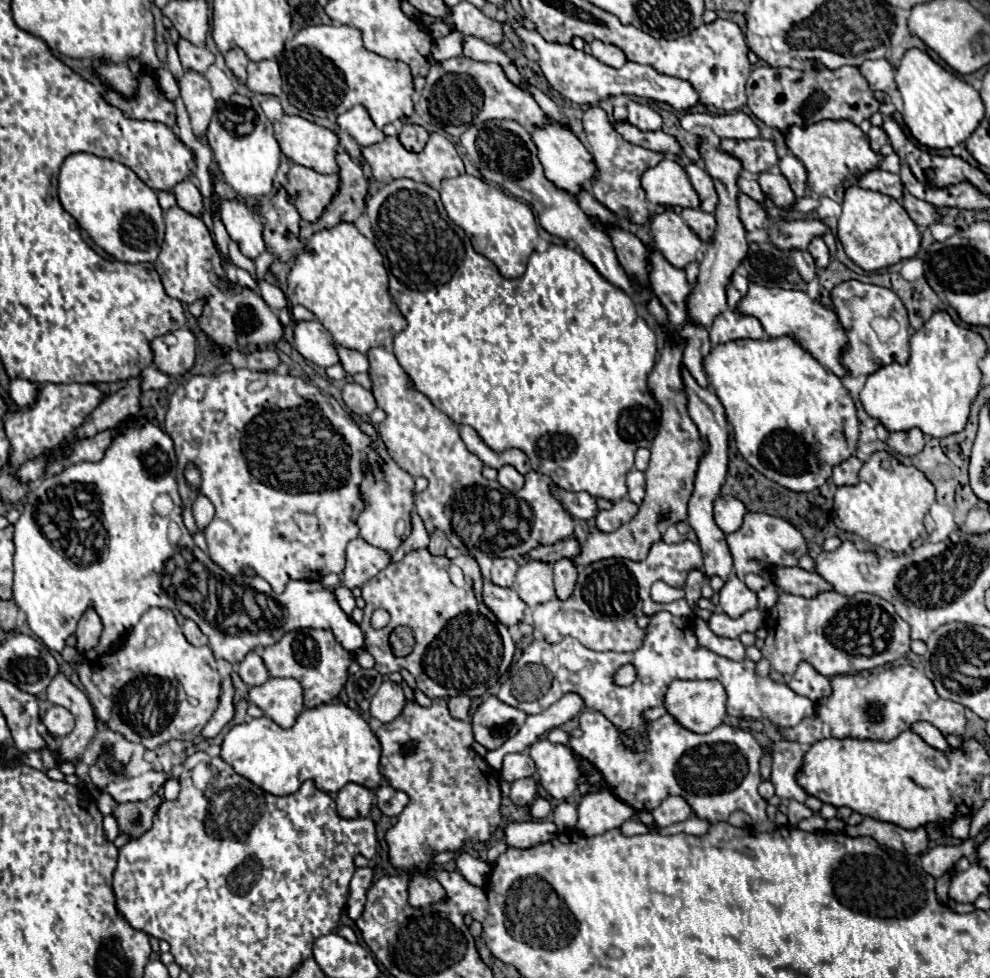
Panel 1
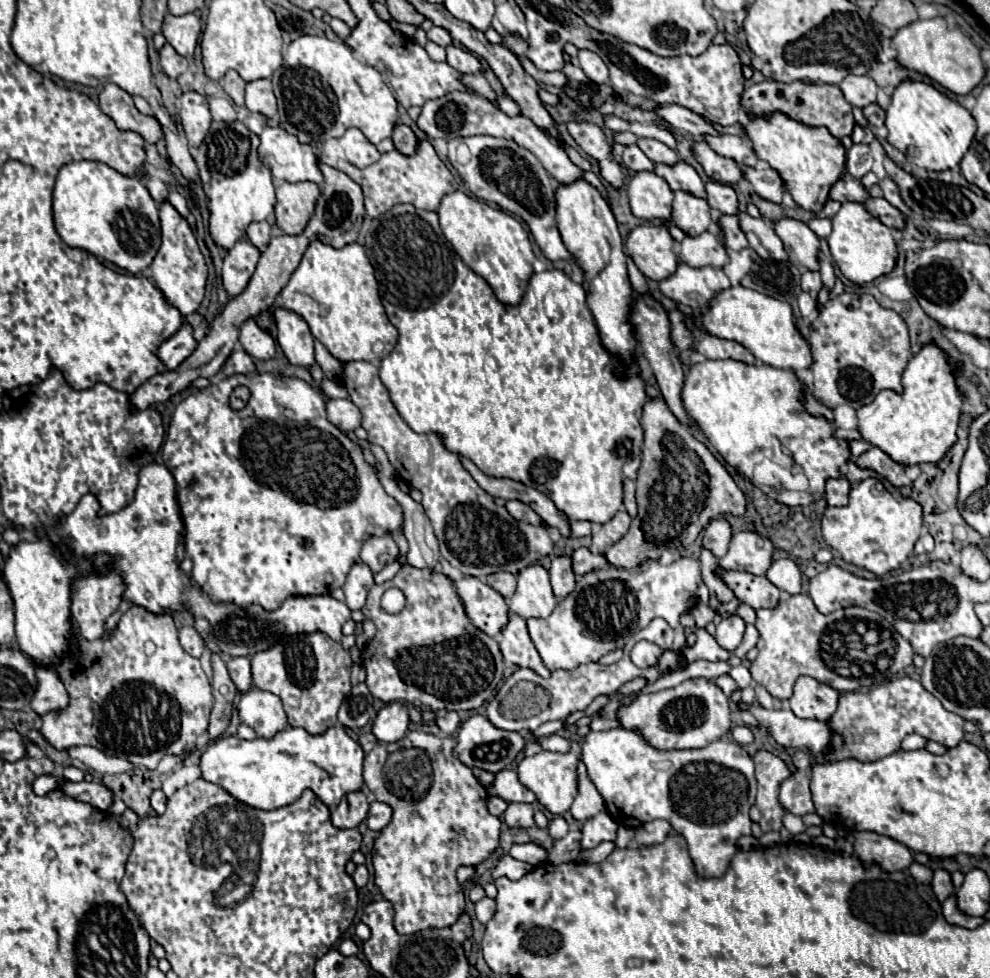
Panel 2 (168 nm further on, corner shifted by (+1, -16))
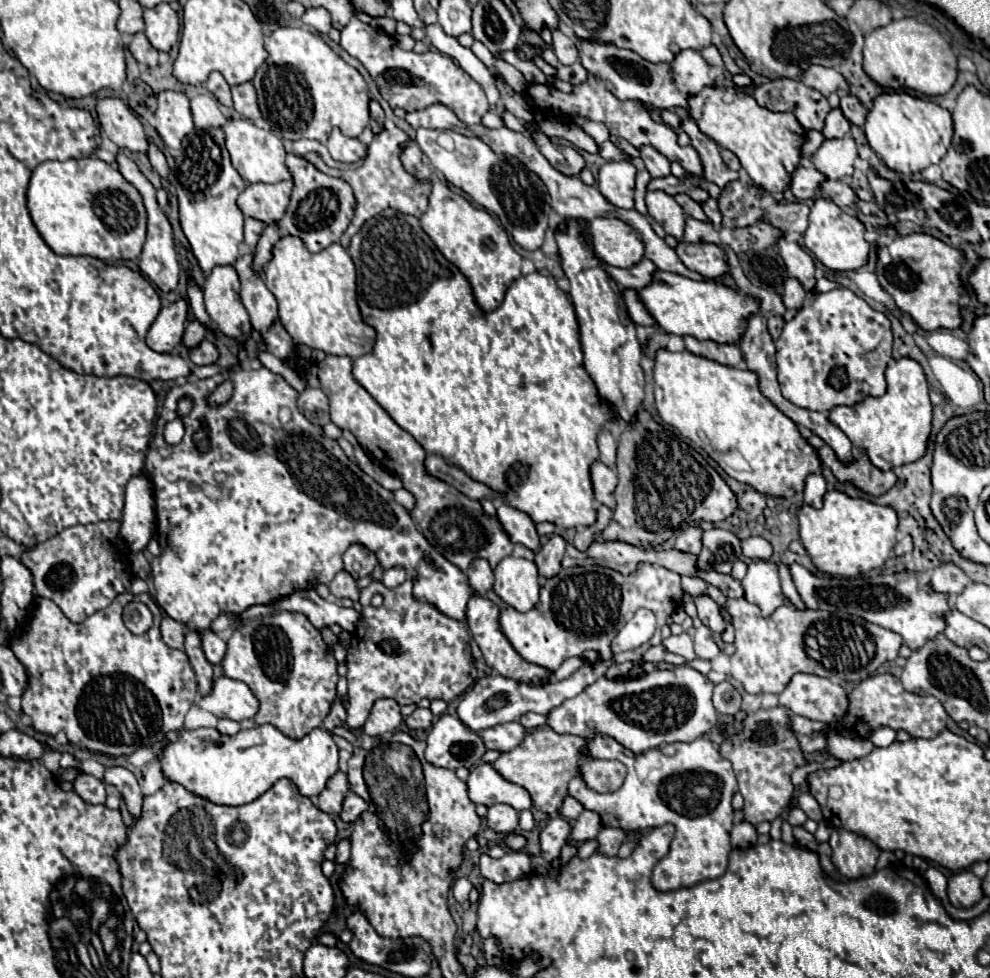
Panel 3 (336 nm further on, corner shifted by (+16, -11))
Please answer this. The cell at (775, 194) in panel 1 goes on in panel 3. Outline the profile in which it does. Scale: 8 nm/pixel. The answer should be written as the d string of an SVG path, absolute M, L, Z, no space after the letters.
M780 237L776 241L776 247L778 247L778 255L786 263L788 273L804 285L808 297L814 297L810 293L812 287L814 287L814 281L816 281L814 279L814 261L812 261L812 257L796 241L786 241L786 237Z

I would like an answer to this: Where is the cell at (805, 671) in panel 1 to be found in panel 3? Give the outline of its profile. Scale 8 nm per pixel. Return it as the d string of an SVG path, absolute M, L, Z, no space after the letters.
M796 673L778 699L784 709L806 719L824 721L830 727L836 727L848 709L842 685L808 673Z

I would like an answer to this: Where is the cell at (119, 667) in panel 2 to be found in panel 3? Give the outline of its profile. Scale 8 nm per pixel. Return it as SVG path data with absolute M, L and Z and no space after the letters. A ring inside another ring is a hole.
M122 593L106 609L96 611L92 617L78 625L70 623L50 599L36 597L34 613L26 623L26 629L18 635L12 635L8 641L8 647L26 665L30 675L28 689L22 695L22 711L32 719L32 727L46 735L64 731L72 745L106 755L132 753L142 745L152 747L166 739L166 731L182 729L184 715L192 707L192 697L198 693L198 683L184 651L172 649L162 641L160 619L162 609L148 593L138 597ZM134 599L142 601L154 615L154 625L142 635L134 635L122 621L126 601Z

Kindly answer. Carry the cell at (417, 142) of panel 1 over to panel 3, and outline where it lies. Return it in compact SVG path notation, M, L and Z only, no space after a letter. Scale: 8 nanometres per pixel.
M372 101L370 103L370 129L374 131L374 135L378 135L380 131L384 131L384 111L382 111L382 107L376 103L376 101Z

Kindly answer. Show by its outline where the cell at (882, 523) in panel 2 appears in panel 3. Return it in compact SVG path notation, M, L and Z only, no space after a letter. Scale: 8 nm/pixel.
M832 489L824 495L822 509L802 505L798 511L798 523L800 523L800 539L806 551L810 553L812 561L816 563L816 567L828 575L842 575L842 577L856 577L870 569L882 567L886 559L892 555L898 533L898 515L896 511L892 511L892 507L876 505L864 497L850 497L838 489Z

